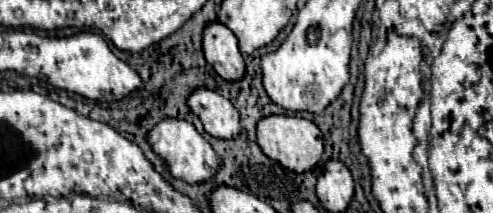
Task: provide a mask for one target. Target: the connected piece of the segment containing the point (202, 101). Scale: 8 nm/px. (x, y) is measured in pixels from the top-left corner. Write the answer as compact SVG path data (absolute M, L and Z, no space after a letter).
M197 88L189 94L187 106L201 120L205 132L213 138L227 140L239 134L239 114L233 108L233 104L221 94L207 88Z

